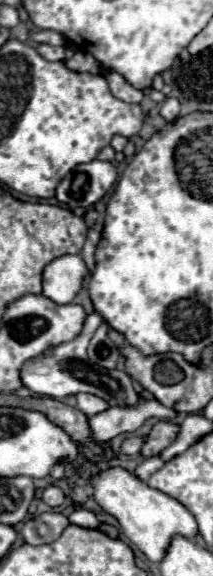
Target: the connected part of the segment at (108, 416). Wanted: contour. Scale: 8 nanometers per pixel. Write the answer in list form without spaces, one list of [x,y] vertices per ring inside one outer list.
[[[139,396],[137,406],[109,406],[101,414],[91,416],[89,424],[97,442],[109,442],[119,434],[135,432],[149,418],[171,420],[173,416],[175,412],[167,406],[161,406],[161,402],[145,400],[143,396]]]

